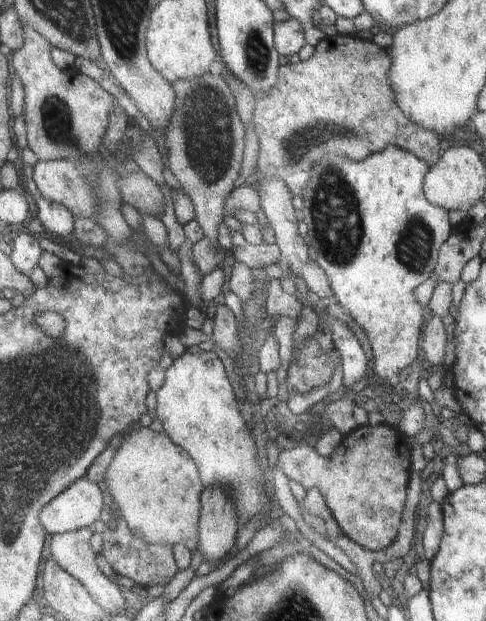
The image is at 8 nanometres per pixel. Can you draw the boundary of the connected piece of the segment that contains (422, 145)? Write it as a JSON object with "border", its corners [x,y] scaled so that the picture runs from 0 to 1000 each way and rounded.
{"border":[[[677,53],[648,76],[644,89],[632,97],[607,103],[591,101],[574,111],[574,132],[551,155],[527,153],[521,201],[533,225],[533,251],[527,280],[531,290],[570,285],[588,295],[603,314],[621,317],[640,290],[644,269],[656,253],[646,256],[646,243],[671,227],[691,221],[737,221],[745,224],[745,250],[737,259],[749,259],[772,246],[788,245],[802,235],[840,242],[868,254],[889,269],[905,256],[901,251],[903,219],[889,209],[868,205],[831,182],[817,164],[800,118],[809,95],[802,84],[767,64],[753,66],[728,55]]]}

